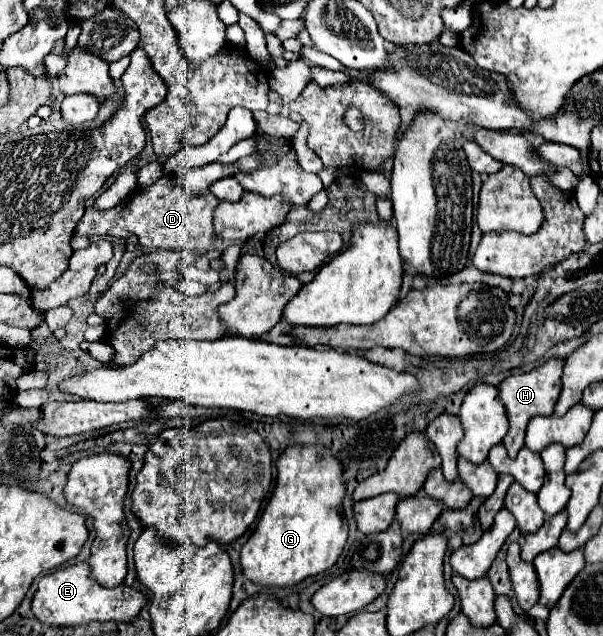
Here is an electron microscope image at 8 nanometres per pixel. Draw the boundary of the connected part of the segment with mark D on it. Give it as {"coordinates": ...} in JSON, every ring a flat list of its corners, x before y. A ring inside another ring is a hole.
{"coordinates":[[164,175,148,189,132,191,128,197,124,197,116,207,108,211,96,211,88,207,82,221,76,227,76,235,84,235,84,237,114,235,124,239,128,233,134,233,140,245,146,249,202,251,202,249,208,249,216,239,212,229,212,213,216,205,218,205,218,199,212,197,210,193,204,193,200,197,188,195,176,183,176,177]]}

